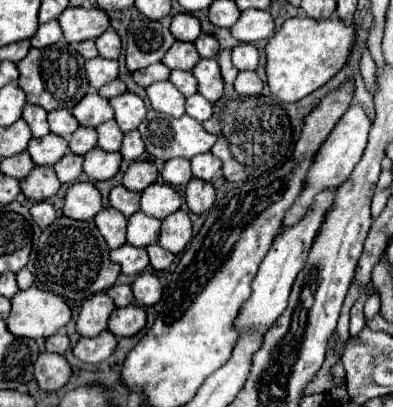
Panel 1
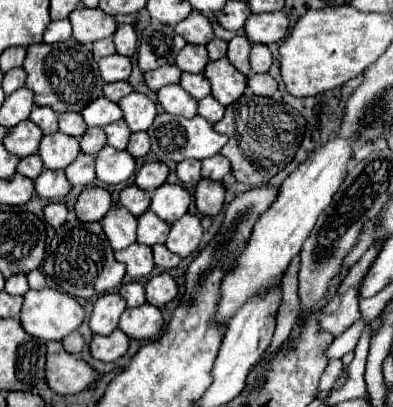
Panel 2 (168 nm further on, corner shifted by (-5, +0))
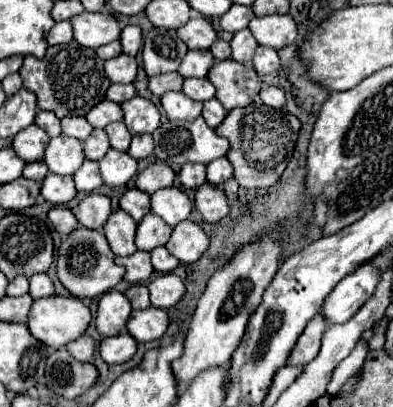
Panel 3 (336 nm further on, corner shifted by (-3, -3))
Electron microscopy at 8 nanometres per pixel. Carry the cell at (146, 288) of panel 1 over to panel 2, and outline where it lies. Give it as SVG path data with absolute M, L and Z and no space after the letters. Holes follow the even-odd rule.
M168 272L150 278L146 284L146 300L158 308L168 304L176 294L178 294L178 284Z

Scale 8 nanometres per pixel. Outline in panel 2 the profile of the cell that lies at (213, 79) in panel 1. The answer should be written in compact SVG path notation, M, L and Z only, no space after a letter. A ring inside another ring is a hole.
M228 58L216 60L216 62L208 62L206 70L204 70L206 78L212 84L212 96L222 104L228 106L232 102L236 102L244 90L246 90L246 76L242 72L238 72Z

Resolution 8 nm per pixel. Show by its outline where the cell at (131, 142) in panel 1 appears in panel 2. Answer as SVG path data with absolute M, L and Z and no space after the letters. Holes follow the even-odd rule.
M134 132L130 136L130 144L128 144L128 152L134 156L134 158L142 158L146 156L150 150L150 138L146 132Z

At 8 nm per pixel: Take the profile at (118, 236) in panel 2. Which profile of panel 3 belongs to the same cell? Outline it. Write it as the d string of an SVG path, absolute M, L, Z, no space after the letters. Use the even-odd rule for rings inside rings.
M122 209L114 211L108 221L102 227L110 249L114 251L114 255L132 255L136 253L136 245L134 245L134 235L136 235L136 221L124 213Z

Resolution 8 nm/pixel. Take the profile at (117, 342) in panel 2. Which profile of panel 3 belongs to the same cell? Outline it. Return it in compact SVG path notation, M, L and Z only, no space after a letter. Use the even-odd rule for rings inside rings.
M126 331L116 335L116 337L108 337L108 339L102 339L100 343L100 357L110 363L110 365L116 365L116 363L124 363L128 361L132 355L136 353L136 341L132 335L128 335Z

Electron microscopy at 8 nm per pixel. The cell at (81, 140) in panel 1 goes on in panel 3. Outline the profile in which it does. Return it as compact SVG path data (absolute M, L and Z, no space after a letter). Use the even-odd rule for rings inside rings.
M94 129L90 137L84 141L84 155L86 159L92 159L92 161L102 159L108 149L110 149L110 141L104 129Z

